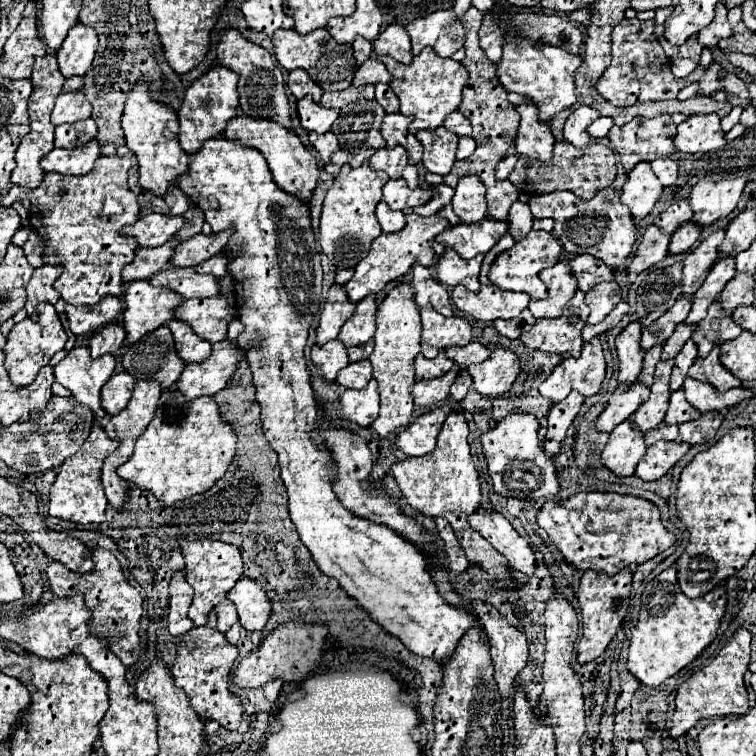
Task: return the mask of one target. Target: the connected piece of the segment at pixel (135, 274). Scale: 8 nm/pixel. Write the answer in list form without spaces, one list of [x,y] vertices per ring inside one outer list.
[[[173,238],[169,240],[169,244],[161,244],[161,248],[139,248],[135,252],[135,260],[129,266],[125,266],[123,280],[131,282],[131,280],[151,278],[159,270],[167,268],[169,256],[173,256],[173,250],[177,244],[179,244],[179,238]]]

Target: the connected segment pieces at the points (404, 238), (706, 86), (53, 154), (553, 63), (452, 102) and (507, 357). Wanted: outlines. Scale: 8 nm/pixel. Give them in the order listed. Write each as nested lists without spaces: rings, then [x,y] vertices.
[[[409,214],[403,230],[399,230],[395,234],[381,234],[377,240],[373,240],[369,254],[355,266],[353,278],[343,286],[349,302],[357,304],[367,294],[381,292],[387,282],[403,276],[415,262],[421,262],[423,266],[431,266],[433,258],[435,258],[431,242],[447,226],[449,226],[449,222],[441,214],[433,214],[433,216],[427,216],[427,218],[417,216],[417,214]]]
[[[713,62],[713,64],[707,68],[707,72],[701,70],[701,68],[697,68],[697,70],[691,74],[691,82],[697,80],[697,82],[699,82],[699,92],[705,94],[705,96],[709,96],[711,92],[721,90],[721,82],[719,82],[721,70],[723,70],[723,66],[721,66],[719,62]]]
[[[97,140],[87,142],[81,148],[65,150],[65,148],[53,148],[43,160],[41,168],[45,172],[59,172],[59,174],[87,174],[93,168],[93,162],[101,156]]]
[[[515,38],[505,40],[503,58],[497,64],[497,76],[499,76],[505,90],[533,98],[533,102],[541,110],[539,120],[551,122],[559,112],[571,108],[577,100],[573,76],[575,76],[577,68],[581,66],[583,56],[569,54],[569,52],[555,48],[555,46],[543,46],[541,50],[537,50],[535,44],[531,40],[525,40],[525,38],[521,38],[519,44],[513,44],[511,40],[515,40]]]
[[[425,48],[421,56],[413,58],[413,64],[401,64],[391,56],[377,56],[377,60],[381,60],[393,76],[389,86],[401,100],[401,114],[415,116],[413,124],[409,126],[413,134],[421,128],[425,130],[439,128],[445,116],[455,112],[457,106],[461,104],[461,92],[469,80],[467,70],[461,62],[455,62],[453,58],[441,58],[433,52],[433,48]]]
[[[494,346],[491,355],[481,364],[467,368],[473,378],[473,388],[481,396],[497,398],[509,392],[519,374],[519,358],[511,350]]]

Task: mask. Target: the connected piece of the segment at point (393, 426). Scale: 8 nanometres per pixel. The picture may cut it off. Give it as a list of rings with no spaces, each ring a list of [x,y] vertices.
[[[405,284],[397,286],[389,292],[389,296],[381,302],[377,310],[377,332],[373,336],[375,348],[369,356],[369,362],[373,366],[373,378],[379,382],[379,396],[381,396],[381,412],[369,428],[379,438],[393,438],[397,428],[411,422],[413,398],[409,390],[415,382],[413,360],[421,352],[419,338],[421,338],[421,320],[419,308],[413,300],[413,290]]]

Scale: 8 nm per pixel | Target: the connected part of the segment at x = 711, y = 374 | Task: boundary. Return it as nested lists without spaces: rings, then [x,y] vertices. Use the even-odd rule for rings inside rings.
[[[715,346],[709,352],[707,358],[695,360],[693,366],[689,368],[689,376],[691,378],[697,378],[701,382],[709,382],[719,392],[729,390],[729,388],[735,388],[735,386],[741,386],[741,382],[731,372],[725,372],[725,368],[723,368],[723,364],[719,360],[719,352],[721,352],[721,346]]]

